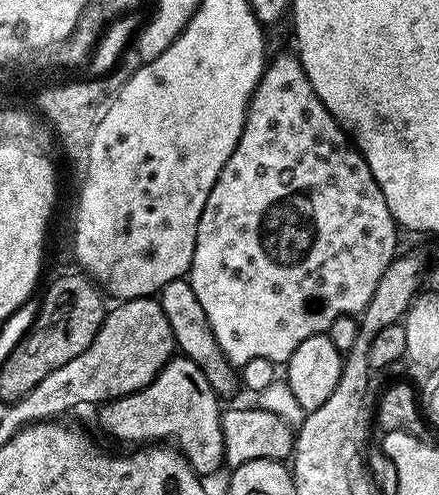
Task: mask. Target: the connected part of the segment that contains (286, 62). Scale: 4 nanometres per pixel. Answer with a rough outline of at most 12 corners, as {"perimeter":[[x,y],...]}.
{"perimeter":[[297,52],[262,70],[188,280],[220,351],[362,314],[399,226]]}

